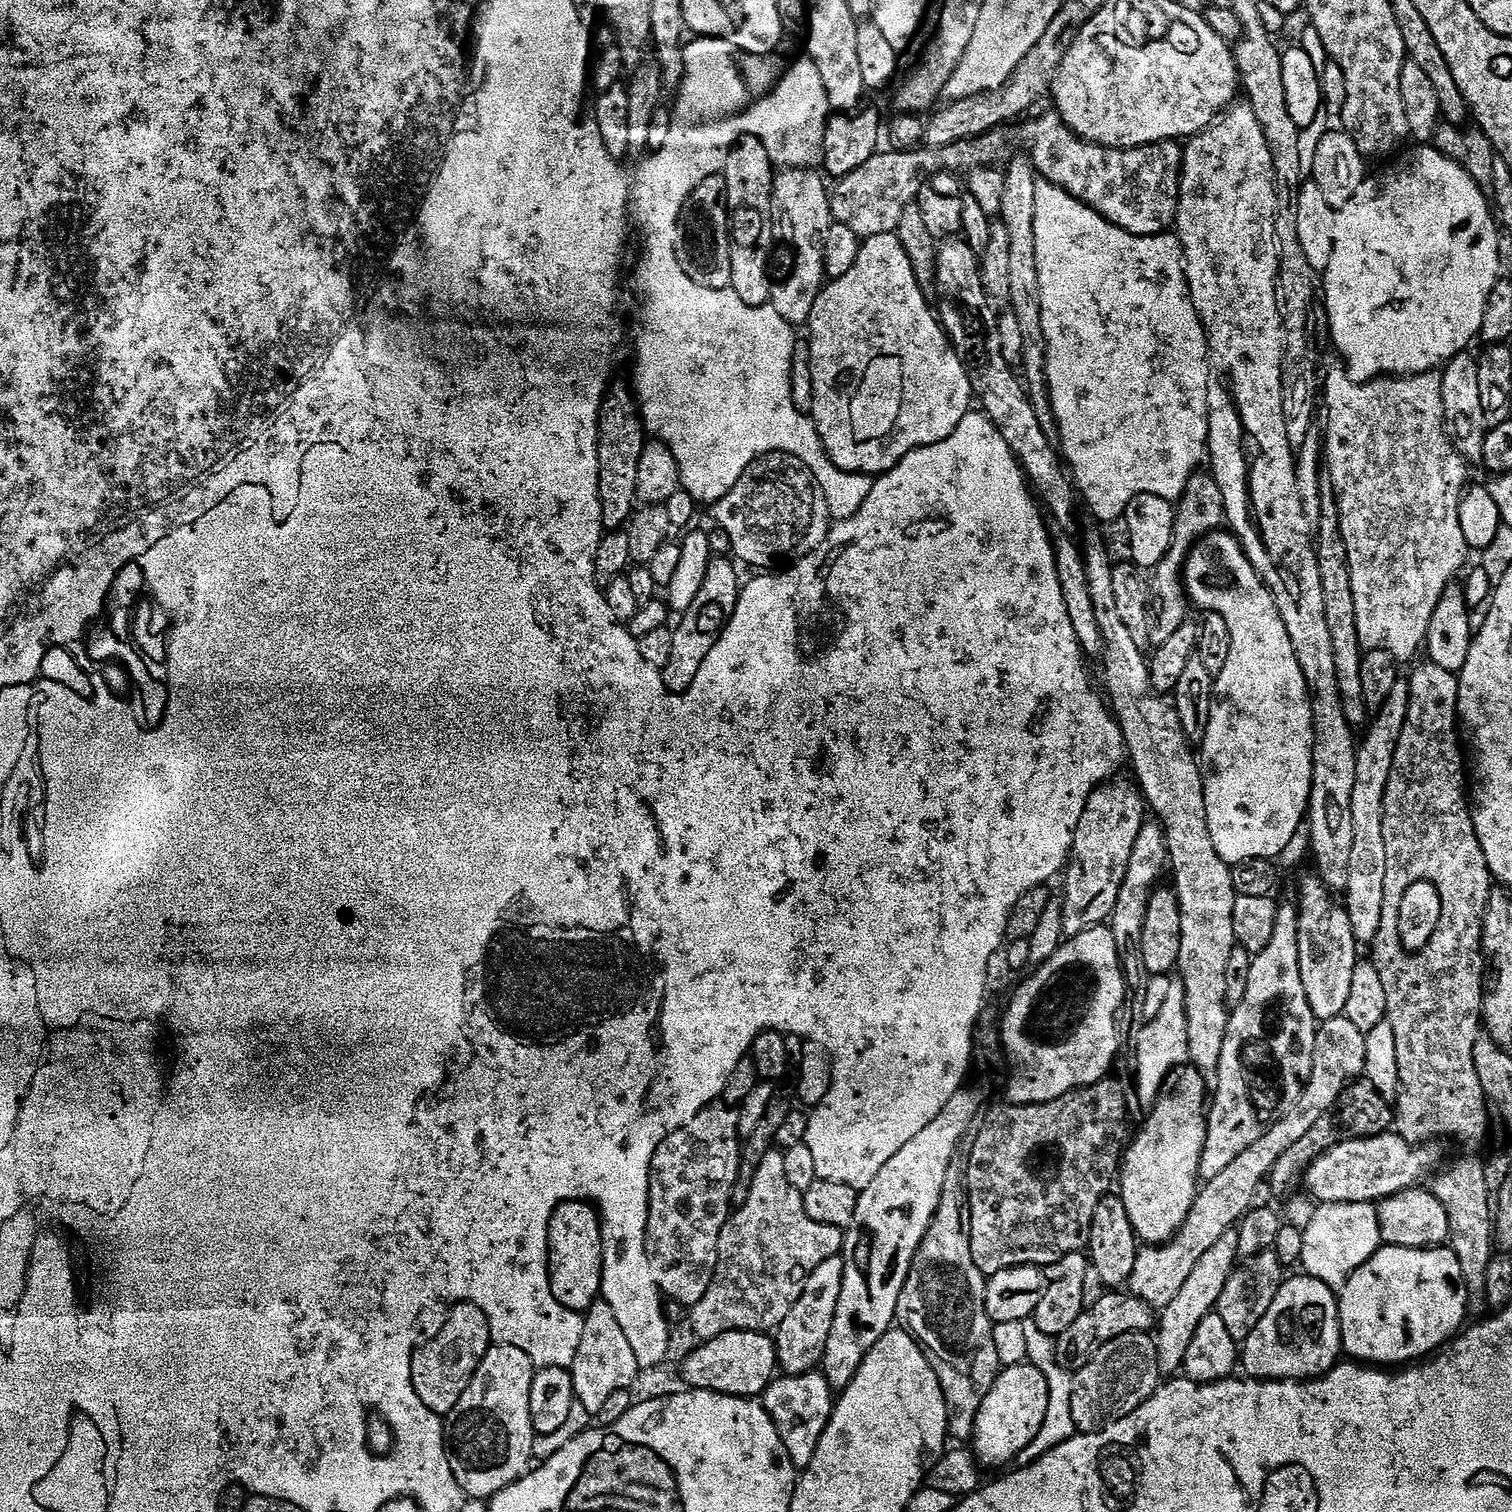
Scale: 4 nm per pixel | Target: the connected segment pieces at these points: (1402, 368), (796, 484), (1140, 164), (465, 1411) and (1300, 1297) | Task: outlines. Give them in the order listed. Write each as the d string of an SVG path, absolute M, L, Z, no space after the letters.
M1416 146L1413 149L1405 160L1397 159L1395 161L1397 164L1385 174L1384 181L1369 196L1361 195L1347 209L1346 215L1343 217L1342 242L1336 251L1332 267L1326 273L1328 281L1325 284L1323 281L1322 284L1322 304L1326 309L1327 331L1328 328L1332 331L1332 340L1336 343L1341 358L1348 363L1346 368L1352 379L1361 382L1391 376L1417 376L1423 372L1439 369L1449 360L1453 360L1459 352L1465 351L1469 347L1467 344L1472 339L1475 341L1480 335L1484 325L1484 315L1488 309L1488 299L1497 280L1502 276L1502 272L1500 272L1501 229L1498 227L1498 220L1494 215L1494 208L1489 197L1476 185L1474 178L1470 178L1470 174L1466 174L1466 170L1462 170L1462 166L1458 166L1458 162L1446 158L1434 146Z
M779 454L757 463L750 475L741 480L739 486L728 495L728 499L720 501L715 512L720 519L719 527L730 538L732 556L741 565L744 563L752 568L760 568L756 570L764 574L776 574L791 569L788 568L791 564L800 564L811 556L819 557L829 547L828 527L834 524L834 518L826 506L826 494L810 469L802 462Z
M1049 110L1033 126L1032 141L1028 148L1032 151L1031 167L1047 183L1066 190L1066 194L1078 198L1081 205L1090 206L1122 230L1135 236L1163 236L1177 223L1182 199L1182 164L1179 159L1176 161L1171 147L1156 146L1137 154L1135 149L1103 148L1100 144L1089 144L1064 125L1064 119L1059 112Z
M493 1344L482 1358L472 1386L460 1399L460 1404L451 1417L452 1424L450 1420L450 1427L446 1432L450 1470L465 1497L487 1501L499 1494L503 1488L509 1488L516 1480L521 1480L533 1467L532 1447L537 1434L530 1414L530 1392L537 1371L531 1358L522 1350L518 1350L518 1346Z
M1307 1274L1285 1279L1266 1318L1254 1326L1254 1334L1242 1344L1242 1368L1253 1380L1316 1380L1336 1367L1342 1356L1340 1347L1340 1306L1338 1296L1320 1280Z

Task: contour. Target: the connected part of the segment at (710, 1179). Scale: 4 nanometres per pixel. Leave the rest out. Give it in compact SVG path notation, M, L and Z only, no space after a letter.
M717 1102L702 1109L694 1122L668 1137L652 1159L652 1181L648 1191L648 1254L654 1279L660 1283L660 1291L669 1301L677 1300L685 1306L697 1304L706 1298L716 1283L720 1235L734 1211L732 1195L740 1180L740 1143L739 1111Z

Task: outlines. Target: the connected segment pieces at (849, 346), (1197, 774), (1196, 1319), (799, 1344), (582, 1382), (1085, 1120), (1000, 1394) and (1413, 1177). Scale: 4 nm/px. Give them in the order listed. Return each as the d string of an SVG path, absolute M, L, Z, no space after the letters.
M877 238L861 247L855 272L829 283L816 299L810 321L812 341L806 344L814 390L810 416L816 419L815 435L822 438L832 464L843 472L887 477L913 454L947 445L973 411L968 372L943 323L932 317L924 292L899 239Z
M1088 532L1082 539L1082 551L1084 561L1086 562L1086 578L1090 578L1090 598L1094 601L1094 614L1098 617L1098 624L1102 626L1102 638L1104 639L1104 654L1102 663L1104 663L1104 684L1108 687L1106 691L1107 699L1110 701L1110 707L1117 720L1120 721L1120 729L1124 731L1124 743L1126 745L1126 756L1130 761L1130 768L1136 771L1136 776L1140 779L1138 783L1139 791L1142 793L1147 807L1157 812L1159 823L1162 825L1164 832L1168 838L1168 858L1170 861L1170 872L1176 875L1176 884L1174 883L1174 891L1176 900L1180 903L1180 921L1182 922L1182 934L1180 935L1180 962L1178 965L1178 976L1183 981L1185 988L1185 1012L1188 1015L1189 1022L1189 1057L1191 1063L1204 1076L1205 1081L1215 1081L1220 1071L1220 1059L1222 1058L1222 1046L1224 1039L1228 1036L1228 1017L1230 1015L1230 1005L1226 998L1226 965L1230 963L1230 954L1238 947L1236 935L1234 934L1234 902L1236 901L1236 887L1232 881L1232 868L1218 854L1218 850L1214 850L1214 838L1210 838L1210 826L1206 818L1206 798L1204 797L1204 774L1202 771L1201 761L1194 753L1193 745L1188 743L1186 734L1182 730L1182 722L1178 718L1175 707L1171 703L1168 704L1163 695L1157 694L1152 687L1152 673L1150 671L1150 660L1146 655L1145 649L1139 648L1134 642L1134 637L1126 631L1126 625L1122 623L1122 613L1118 611L1118 602L1114 598L1114 559L1108 553L1108 544L1104 541L1104 536L1100 532Z
M1236 1230L1222 1234L1222 1238L1218 1238L1218 1242L1210 1246L1210 1250L1206 1250L1198 1266L1194 1266L1182 1290L1178 1290L1178 1298L1174 1298L1174 1302L1170 1302L1170 1306L1166 1306L1159 1313L1154 1339L1161 1373L1176 1374L1183 1369L1186 1350L1190 1350L1190 1342L1194 1342L1194 1334L1197 1333L1198 1326L1202 1326L1204 1318L1215 1313L1218 1298L1222 1298L1222 1290L1226 1290L1226 1282L1238 1268L1236 1260L1241 1259L1238 1236L1239 1231Z
M840 1256L830 1258L812 1272L812 1277L804 1285L804 1293L799 1302L786 1314L775 1337L776 1357L781 1369L789 1376L802 1376L817 1371L823 1365L826 1344L830 1342L830 1332L834 1326L838 1302L844 1286L846 1264Z
M604 1300L592 1305L583 1326L582 1342L570 1371L579 1407L591 1416L598 1416L614 1394L633 1387L642 1369L620 1319Z
M1105 1078L1096 1084L1091 1084L1089 1088L1078 1088L1075 1092L1066 1094L1062 1098L1054 1098L1045 1104L1017 1104L1015 1106L1004 1106L1001 1112L996 1112L984 1125L980 1128L980 1133L976 1136L976 1141L972 1144L972 1149L968 1152L968 1180L966 1176L966 1216L970 1221L972 1229L972 1253L974 1254L974 1262L978 1266L978 1270L984 1273L985 1277L998 1274L1002 1270L1010 1270L1011 1268L1023 1268L1025 1266L1051 1266L1059 1262L1062 1257L1071 1252L1084 1252L1089 1247L1091 1242L1091 1223L1094 1222L1095 1210L1098 1209L1098 1204L1102 1202L1105 1196L1113 1191L1114 1181L1118 1176L1118 1169L1122 1163L1126 1141L1129 1139L1130 1131L1128 1132L1128 1096L1130 1100L1130 1092L1124 1089L1124 1084L1120 1080L1112 1080L1113 1078Z
M1030 1362L1005 1367L997 1376L990 1394L983 1402L979 1410L979 1418L974 1433L974 1453L976 1459L985 1469L1000 1468L1003 1464L1019 1461L1020 1455L1031 1443L1035 1442L1039 1431L1046 1421L1047 1404L1050 1402L1050 1394L1047 1388L1047 1378L1042 1370L1036 1369Z
M1395 1134L1347 1140L1314 1161L1304 1173L1302 1184L1305 1189L1308 1187L1309 1194L1320 1204L1379 1202L1407 1188L1423 1185L1437 1171L1436 1166L1445 1163L1444 1152L1440 1147L1436 1142L1427 1146L1408 1144Z

